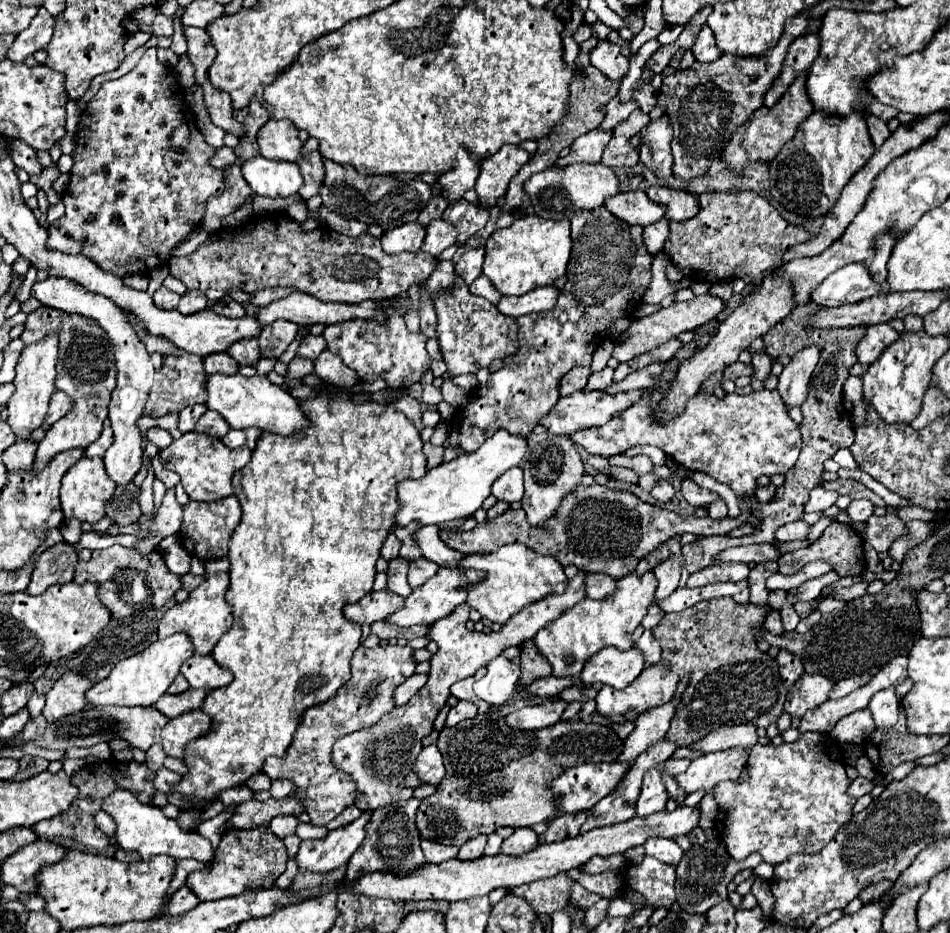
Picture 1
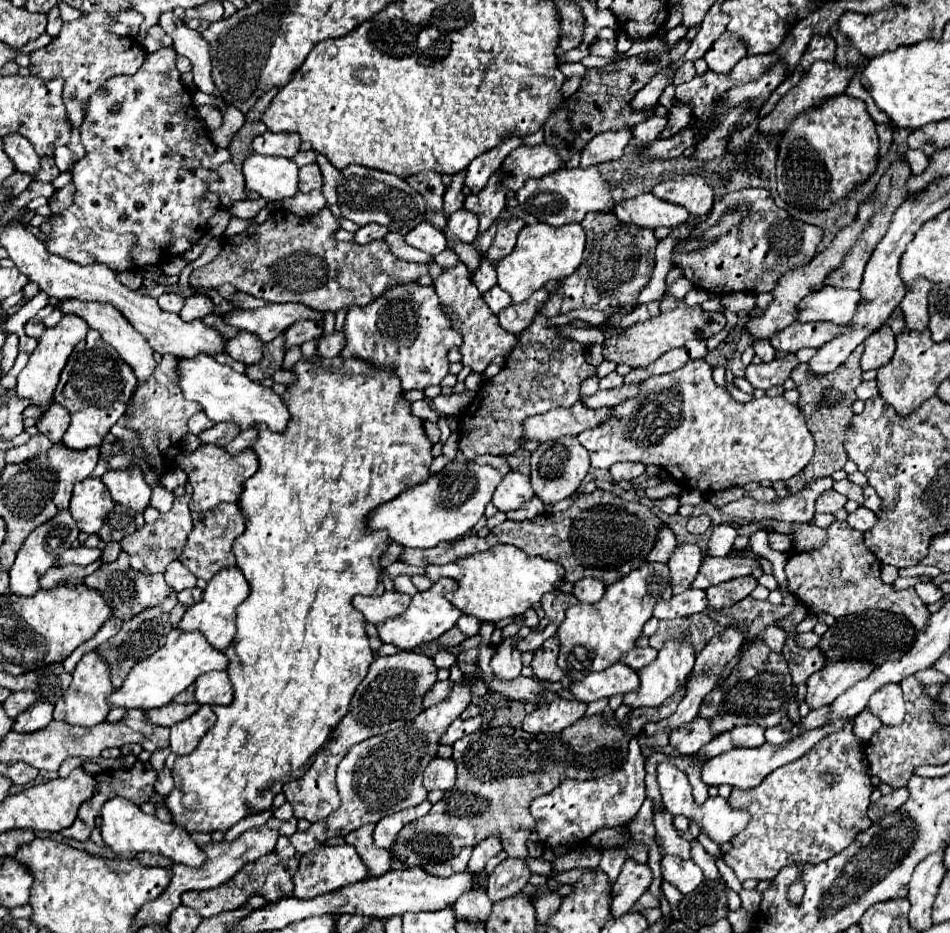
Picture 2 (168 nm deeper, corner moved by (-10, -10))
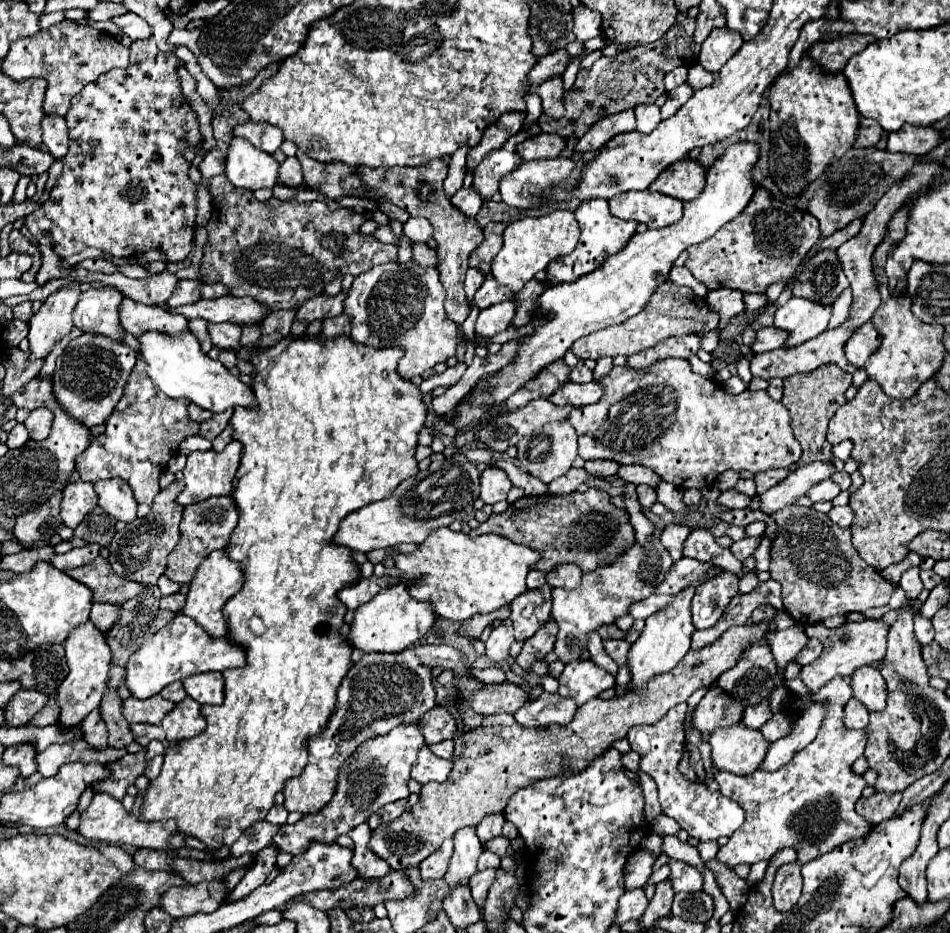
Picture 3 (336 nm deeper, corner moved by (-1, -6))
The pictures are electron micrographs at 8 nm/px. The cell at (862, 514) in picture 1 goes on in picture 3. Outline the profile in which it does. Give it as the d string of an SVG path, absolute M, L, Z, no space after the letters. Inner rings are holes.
M840 506L840 508L832 508L830 512L828 512L828 516L830 516L830 520L834 522L834 524L838 524L838 526L842 526L842 528L848 528L850 524L852 524L852 520L854 520L854 512L850 510L850 506Z

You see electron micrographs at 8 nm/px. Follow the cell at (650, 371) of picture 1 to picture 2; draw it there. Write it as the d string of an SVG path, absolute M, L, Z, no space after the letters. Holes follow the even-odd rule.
M623 384L613 390L599 390L597 394L583 398L583 404L589 408L603 408L603 406L617 406L623 404L627 398L635 398L639 394L639 384Z

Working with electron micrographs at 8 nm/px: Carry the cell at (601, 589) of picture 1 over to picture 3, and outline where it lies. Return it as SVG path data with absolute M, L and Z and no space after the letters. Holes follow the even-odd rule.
M560 564L546 574L546 582L552 588L558 588L558 586L560 588L576 588L580 584L580 576L582 576L582 570L578 566Z

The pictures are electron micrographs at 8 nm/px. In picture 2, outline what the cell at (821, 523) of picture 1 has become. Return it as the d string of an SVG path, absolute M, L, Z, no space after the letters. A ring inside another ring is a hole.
M797 524L793 528L793 536L795 536L795 546L793 550L797 552L807 552L807 550L815 550L821 548L827 542L827 532L815 524Z

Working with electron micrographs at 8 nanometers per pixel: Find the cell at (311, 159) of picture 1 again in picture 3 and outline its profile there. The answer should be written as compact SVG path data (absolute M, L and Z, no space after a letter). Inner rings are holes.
M286 158L278 168L278 180L286 186L298 186L302 184L302 168L296 158Z

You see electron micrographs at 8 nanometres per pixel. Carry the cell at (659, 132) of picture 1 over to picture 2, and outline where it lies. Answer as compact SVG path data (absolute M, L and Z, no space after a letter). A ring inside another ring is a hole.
M691 104L683 106L683 108L677 108L673 106L671 112L669 112L669 122L663 130L663 134L659 138L669 138L669 136L675 136L679 130L683 130L687 124L691 122Z

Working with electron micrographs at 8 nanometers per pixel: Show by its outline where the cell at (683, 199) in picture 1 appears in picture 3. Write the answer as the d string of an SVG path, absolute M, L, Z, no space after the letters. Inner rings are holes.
M684 158L682 162L674 162L662 170L662 174L650 184L650 190L668 194L682 202L694 200L706 182L706 168L698 160Z

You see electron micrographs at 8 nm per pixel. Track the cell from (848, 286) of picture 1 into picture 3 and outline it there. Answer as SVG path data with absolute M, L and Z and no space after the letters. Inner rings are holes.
M790 298L784 306L776 310L774 318L774 326L788 334L782 348L794 348L810 338L816 338L828 328L830 316L830 306L822 306L806 298Z

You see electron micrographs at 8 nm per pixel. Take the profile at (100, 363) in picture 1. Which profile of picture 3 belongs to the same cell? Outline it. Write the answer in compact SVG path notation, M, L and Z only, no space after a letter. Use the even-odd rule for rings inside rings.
M82 334L80 338L72 340L56 360L54 370L56 400L68 414L72 414L88 428L104 424L110 418L118 400L122 398L126 378L130 376L134 364L136 350L132 350L130 346L114 342L104 334Z

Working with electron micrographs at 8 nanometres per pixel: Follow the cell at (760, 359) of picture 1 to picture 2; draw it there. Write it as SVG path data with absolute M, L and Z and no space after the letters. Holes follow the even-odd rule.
M757 342L757 344L753 344L753 348L755 348L755 354L757 354L763 362L771 362L773 356L775 356L775 350L773 350L773 346L771 346L769 342Z

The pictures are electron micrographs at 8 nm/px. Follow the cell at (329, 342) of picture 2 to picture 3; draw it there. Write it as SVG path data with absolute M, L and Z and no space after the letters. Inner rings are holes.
M342 312L334 318L326 318L324 320L324 328L322 334L328 338L336 338L336 336L350 336L350 318Z

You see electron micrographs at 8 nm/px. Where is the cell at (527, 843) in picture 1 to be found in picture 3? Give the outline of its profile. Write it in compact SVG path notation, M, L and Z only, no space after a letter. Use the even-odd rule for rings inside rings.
M490 868L490 870L476 872L476 874L470 878L468 886L470 886L472 898L474 898L474 902L476 902L476 906L478 906L478 908L482 908L482 906L484 906L486 896L488 896L488 888L490 888L490 884L494 882L494 876L496 876L496 870L494 870L494 868Z

